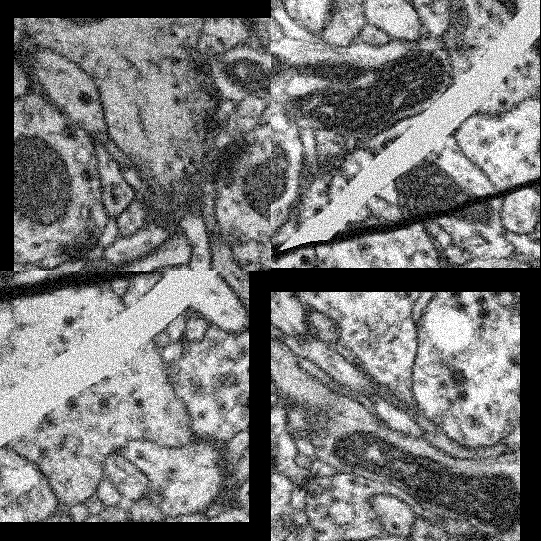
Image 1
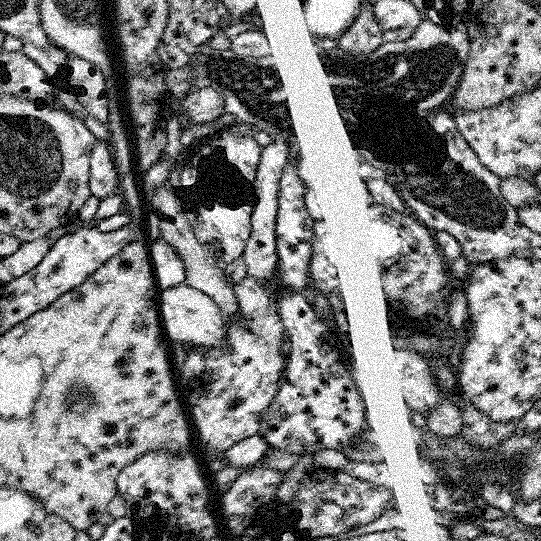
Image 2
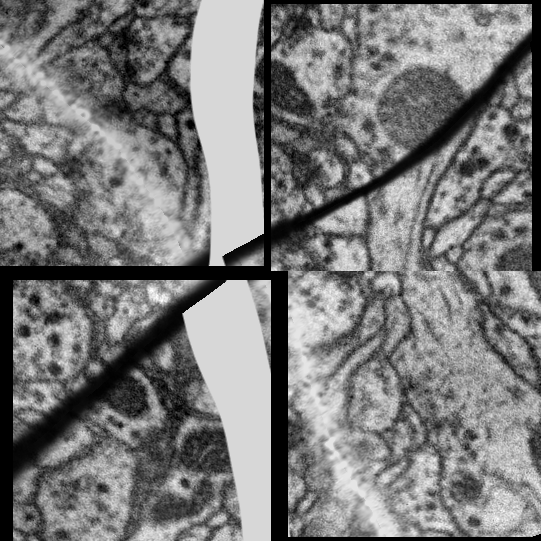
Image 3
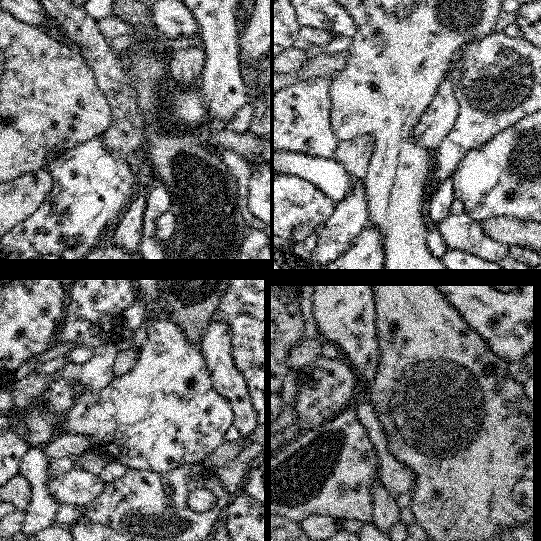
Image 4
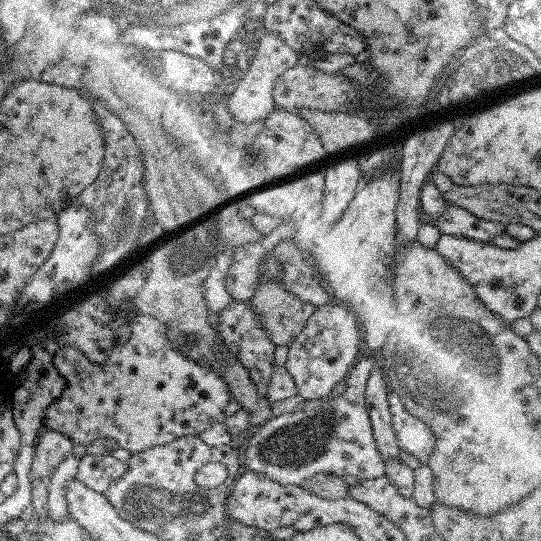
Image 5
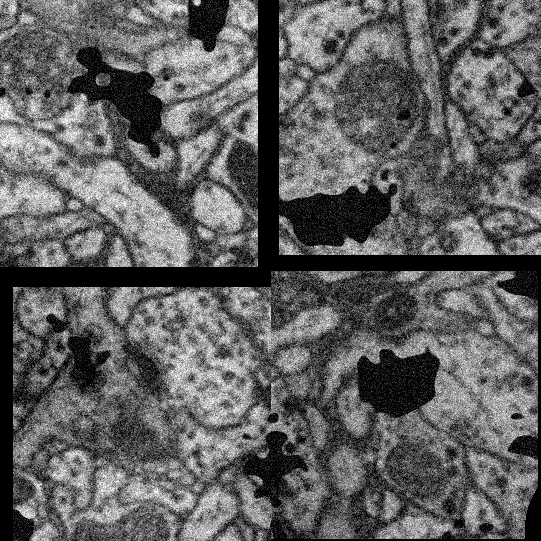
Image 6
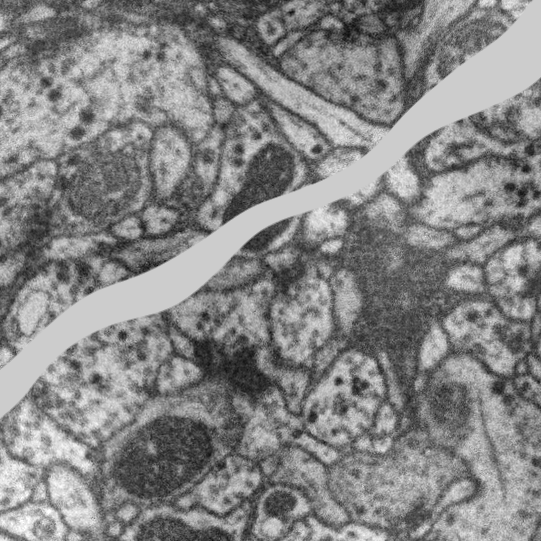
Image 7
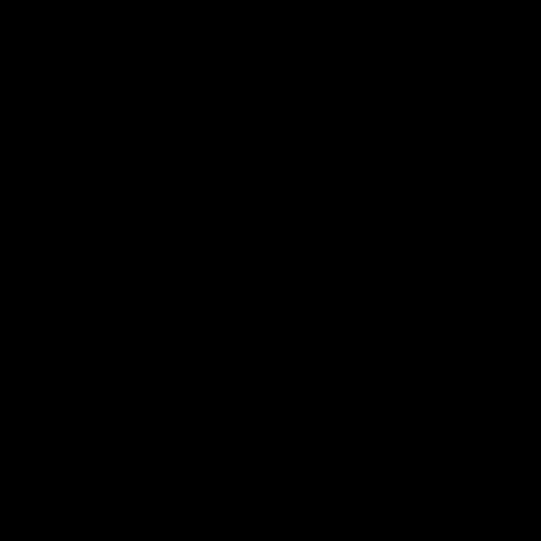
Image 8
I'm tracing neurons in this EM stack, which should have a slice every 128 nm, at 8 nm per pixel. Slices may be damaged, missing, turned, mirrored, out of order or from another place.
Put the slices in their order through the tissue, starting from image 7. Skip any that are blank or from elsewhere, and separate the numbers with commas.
7, 6, 5, 4, 3, 2, 1

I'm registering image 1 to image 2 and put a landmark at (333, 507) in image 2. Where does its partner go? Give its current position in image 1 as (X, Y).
(334, 510)

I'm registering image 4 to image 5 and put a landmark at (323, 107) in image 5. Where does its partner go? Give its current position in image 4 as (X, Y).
(323, 82)

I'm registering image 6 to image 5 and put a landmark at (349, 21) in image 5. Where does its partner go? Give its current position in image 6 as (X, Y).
(173, 0)

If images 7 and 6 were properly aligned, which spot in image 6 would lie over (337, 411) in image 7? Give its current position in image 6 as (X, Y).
(494, 107)

